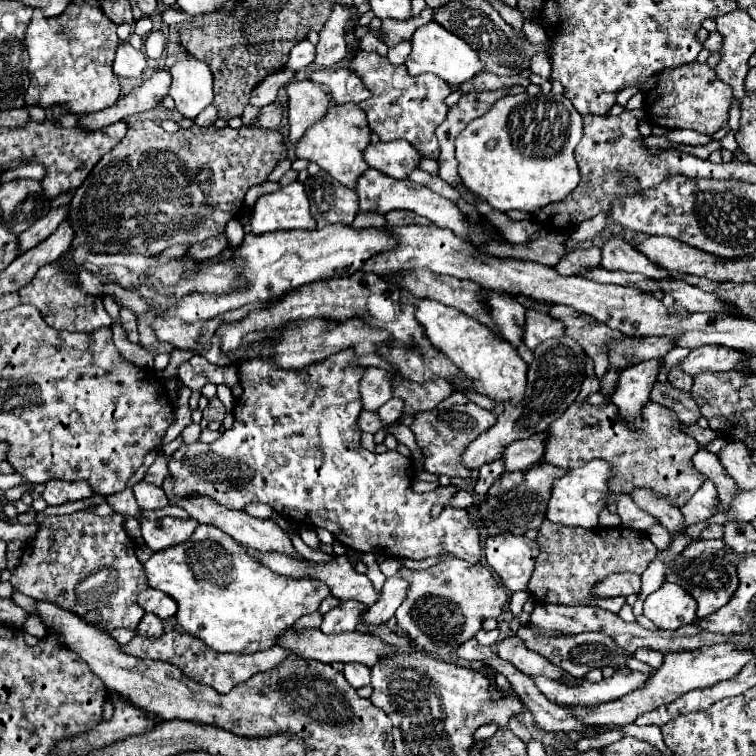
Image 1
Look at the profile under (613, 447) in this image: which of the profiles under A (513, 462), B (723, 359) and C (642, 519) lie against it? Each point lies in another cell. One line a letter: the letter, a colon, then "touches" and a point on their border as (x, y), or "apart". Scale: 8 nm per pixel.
A: touches (545, 444)
B: apart
C: touches (620, 493)

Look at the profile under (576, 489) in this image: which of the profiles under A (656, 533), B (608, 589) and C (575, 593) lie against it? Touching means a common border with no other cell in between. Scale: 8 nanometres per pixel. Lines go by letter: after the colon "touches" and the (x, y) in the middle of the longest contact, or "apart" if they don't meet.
A: apart
B: apart
C: touches (571, 526)

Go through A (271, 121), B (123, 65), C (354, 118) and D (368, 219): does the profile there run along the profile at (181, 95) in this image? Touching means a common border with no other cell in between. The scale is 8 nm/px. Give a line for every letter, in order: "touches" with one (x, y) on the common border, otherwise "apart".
A: apart
B: apart
C: apart
D: apart

